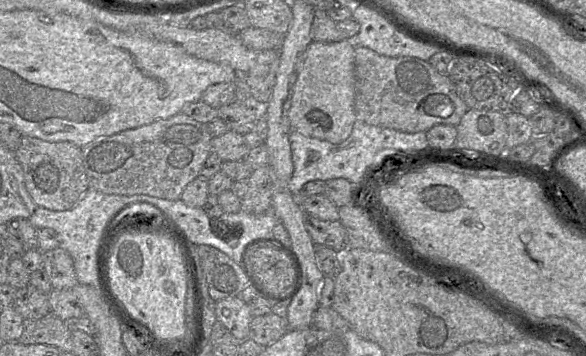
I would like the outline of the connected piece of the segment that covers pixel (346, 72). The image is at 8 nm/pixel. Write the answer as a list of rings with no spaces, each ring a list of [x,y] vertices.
[[[353,40],[338,42],[313,41],[303,54],[303,63],[294,84],[291,106],[288,116],[291,130],[313,138],[326,140],[332,144],[345,141],[358,120],[355,102],[355,44]]]

